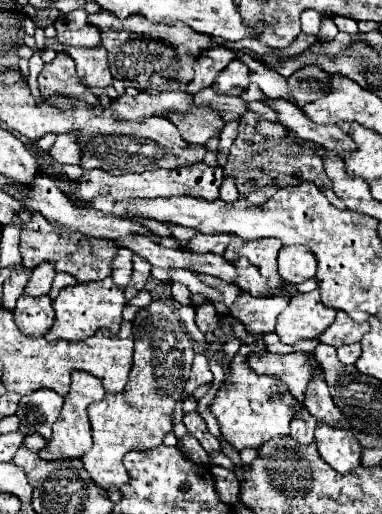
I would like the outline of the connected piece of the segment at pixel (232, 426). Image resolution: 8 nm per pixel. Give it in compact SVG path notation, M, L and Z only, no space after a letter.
M257 340L253 344L243 344L239 352L233 356L229 376L225 378L223 388L217 392L211 412L219 422L221 434L237 448L259 448L263 442L275 438L275 436L287 436L289 434L289 422L295 416L297 402L293 400L289 388L281 384L273 376L259 376L249 368L247 360L253 352L265 350L263 340Z

